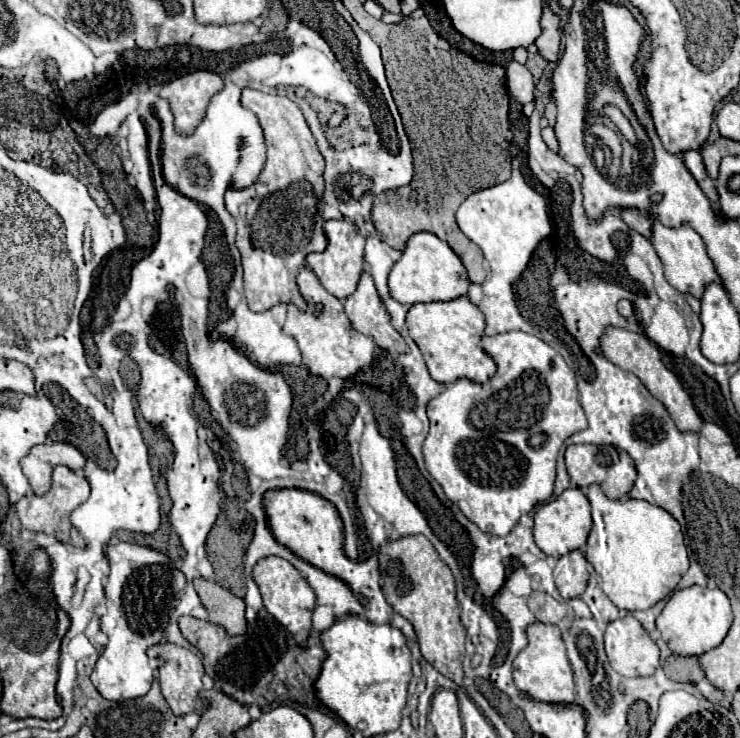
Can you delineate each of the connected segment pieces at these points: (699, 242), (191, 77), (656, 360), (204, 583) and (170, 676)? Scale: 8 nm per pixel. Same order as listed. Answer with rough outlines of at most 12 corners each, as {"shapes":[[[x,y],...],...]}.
{"shapes":[[[653,214],[651,244],[665,278],[701,298],[721,282],[703,238],[689,224],[663,226]],[[199,70],[167,82],[159,96],[171,106],[175,132],[201,124],[223,80]],[[607,326],[601,354],[635,374],[679,430],[701,428],[689,394],[645,334]],[[205,578],[193,586],[209,622],[229,636],[247,630],[245,602]],[[167,641],[147,651],[161,658],[161,694],[175,716],[201,712],[203,664]]]}

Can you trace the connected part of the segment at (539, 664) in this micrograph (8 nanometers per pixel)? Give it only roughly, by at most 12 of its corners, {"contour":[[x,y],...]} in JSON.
{"contour":[[535,622],[515,658],[517,688],[571,704],[573,670],[559,628]]}

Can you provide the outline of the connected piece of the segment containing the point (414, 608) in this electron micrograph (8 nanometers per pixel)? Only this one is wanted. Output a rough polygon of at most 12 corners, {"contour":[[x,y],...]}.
{"contour":[[425,536],[379,550],[383,594],[461,686],[455,580]]}

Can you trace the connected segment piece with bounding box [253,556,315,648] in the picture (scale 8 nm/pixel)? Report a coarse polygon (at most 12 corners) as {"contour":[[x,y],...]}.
{"contour":[[259,560],[267,612],[305,648],[315,592],[287,560]]}

